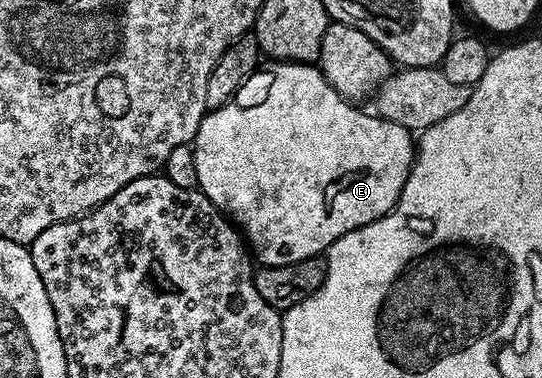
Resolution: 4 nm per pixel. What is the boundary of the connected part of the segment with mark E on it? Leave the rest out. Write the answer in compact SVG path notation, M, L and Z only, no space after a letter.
M279 61L270 63L267 69L259 67L236 91L236 95L231 101L224 103L218 109L209 110L202 118L198 134L194 136L192 142L196 155L198 188L217 209L222 210L227 218L241 230L253 256L257 260L259 257L259 262L262 265L296 263L300 259L325 254L330 245L336 243L336 239L340 239L351 233L352 230L364 227L393 211L394 204L400 199L400 195L404 191L404 183L408 179L410 169L414 166L416 141L411 130L400 127L400 123L385 121L384 118L373 112L370 113L365 113L362 107L359 107L355 102L341 97L328 83L328 79L322 74L322 70L317 64L301 61Z

